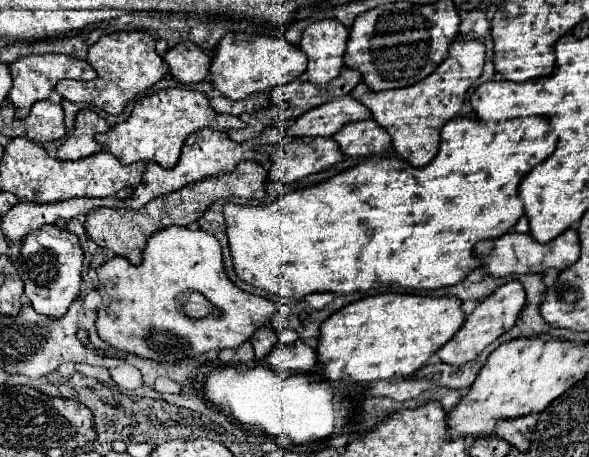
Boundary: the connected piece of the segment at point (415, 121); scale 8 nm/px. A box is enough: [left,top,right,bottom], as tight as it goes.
[360,39,486,167]

